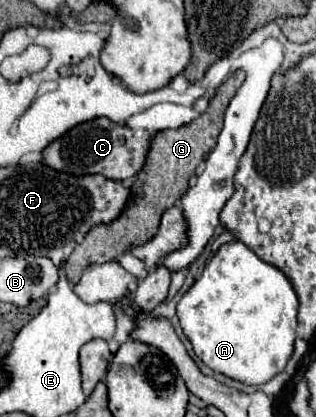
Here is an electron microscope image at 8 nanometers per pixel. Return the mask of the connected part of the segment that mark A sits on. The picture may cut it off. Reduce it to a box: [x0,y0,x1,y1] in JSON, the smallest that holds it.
[177,241,297,385]

